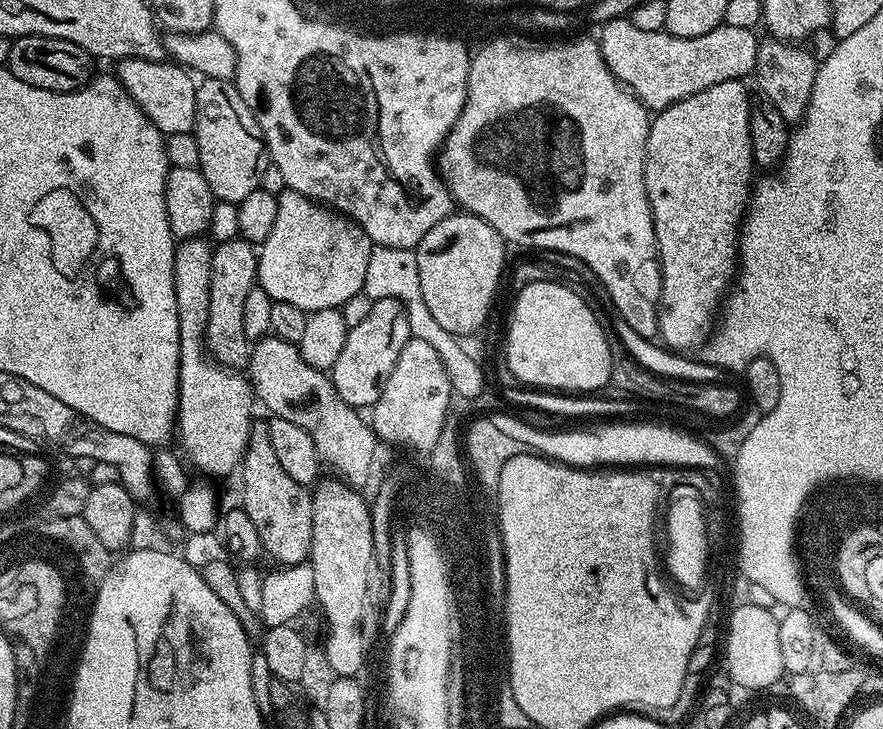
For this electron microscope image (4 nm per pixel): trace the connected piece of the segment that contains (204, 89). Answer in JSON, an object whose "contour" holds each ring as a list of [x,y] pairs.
{"contour":[[[201,79],[196,86],[196,127],[194,135],[198,142],[199,170],[210,182],[210,190],[217,201],[224,201],[239,205],[246,198],[246,194],[254,194],[264,183],[264,175],[270,172],[268,149],[264,147],[262,126],[258,126],[258,118],[242,102],[242,94],[238,94],[232,80]]]}

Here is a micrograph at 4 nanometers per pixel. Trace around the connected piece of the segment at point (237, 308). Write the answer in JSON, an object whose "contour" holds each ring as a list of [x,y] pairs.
{"contour":[[[237,238],[217,243],[212,250],[212,261],[210,262],[210,318],[206,318],[206,351],[218,364],[225,364],[228,368],[237,370],[247,369],[248,360],[252,357],[252,344],[246,338],[242,330],[242,317],[246,306],[246,294],[257,287],[256,279],[256,257],[257,249],[250,241]]]}

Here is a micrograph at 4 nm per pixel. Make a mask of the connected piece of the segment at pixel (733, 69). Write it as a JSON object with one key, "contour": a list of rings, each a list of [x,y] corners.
{"contour":[[[630,18],[611,20],[599,29],[598,43],[602,50],[602,58],[616,79],[644,103],[649,110],[669,108],[682,98],[690,98],[690,94],[698,94],[718,82],[744,80],[753,75],[756,66],[756,55],[760,49],[757,33],[753,30],[741,30],[735,26],[719,24],[710,34],[702,34],[702,38],[678,38],[663,30],[638,30]]]}

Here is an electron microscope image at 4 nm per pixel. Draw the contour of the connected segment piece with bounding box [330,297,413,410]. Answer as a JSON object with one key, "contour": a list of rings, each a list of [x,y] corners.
{"contour":[[[390,297],[373,300],[366,319],[348,330],[346,346],[342,346],[342,354],[338,354],[338,362],[330,370],[332,384],[342,402],[357,410],[371,409],[386,386],[386,378],[390,378],[390,370],[394,370],[394,362],[398,362],[398,354],[402,354],[402,346],[411,339],[410,322],[403,305]]]}

